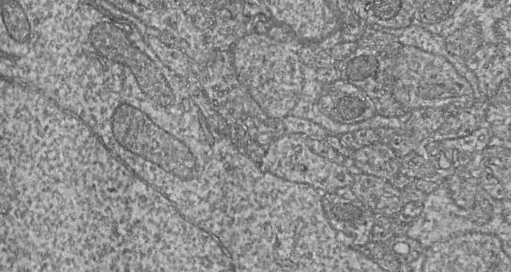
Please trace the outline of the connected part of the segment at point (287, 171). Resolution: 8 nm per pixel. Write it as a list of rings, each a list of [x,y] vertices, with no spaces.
[[[285,133],[274,139],[266,148],[259,169],[288,181],[309,184],[321,193],[350,193],[355,171],[349,162],[337,164],[314,153],[306,145],[304,136],[297,133]]]

